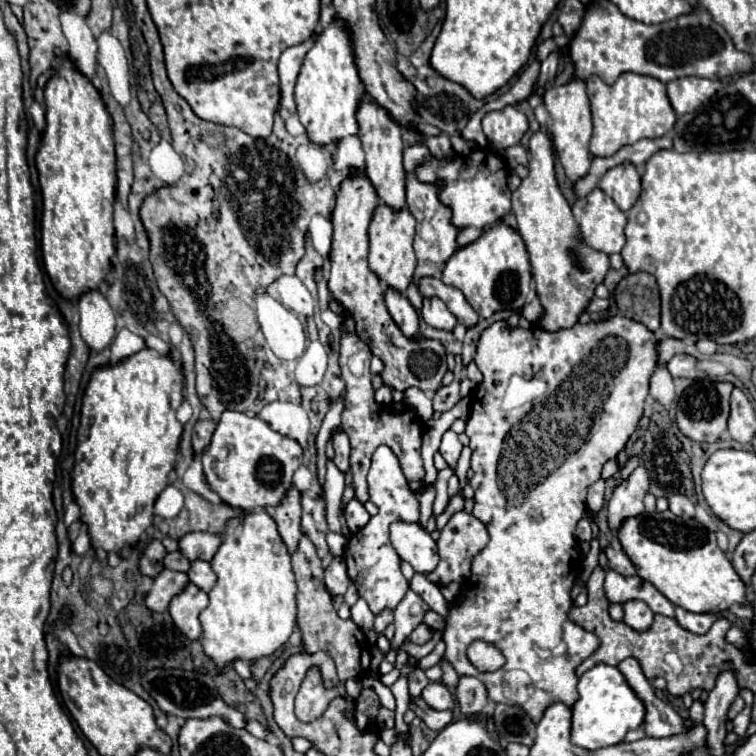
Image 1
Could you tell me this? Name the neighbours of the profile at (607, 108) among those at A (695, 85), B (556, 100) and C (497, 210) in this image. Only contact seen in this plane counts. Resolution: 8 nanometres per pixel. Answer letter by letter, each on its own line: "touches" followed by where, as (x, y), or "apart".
A: touches (668, 99)
B: touches (591, 117)
C: apart

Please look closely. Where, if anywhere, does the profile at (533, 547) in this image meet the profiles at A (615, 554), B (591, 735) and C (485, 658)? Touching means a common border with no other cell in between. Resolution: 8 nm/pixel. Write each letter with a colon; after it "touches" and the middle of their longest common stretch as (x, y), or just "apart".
A: apart
B: touches (576, 691)
C: touches (494, 647)

